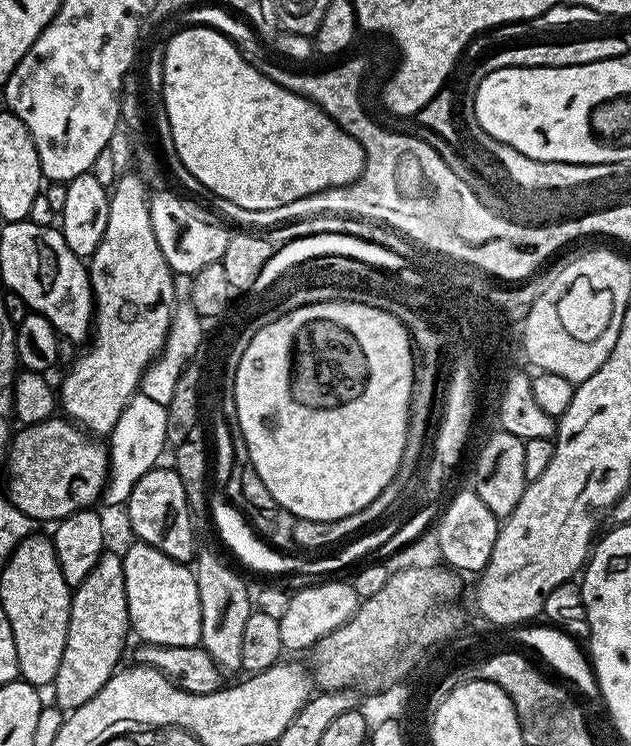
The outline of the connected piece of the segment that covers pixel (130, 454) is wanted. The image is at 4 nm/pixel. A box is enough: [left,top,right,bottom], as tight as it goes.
[102,392,167,506]

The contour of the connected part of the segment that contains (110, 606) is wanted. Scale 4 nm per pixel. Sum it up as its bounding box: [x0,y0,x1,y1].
[54,550,130,710]

